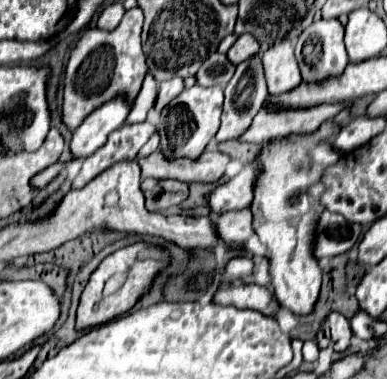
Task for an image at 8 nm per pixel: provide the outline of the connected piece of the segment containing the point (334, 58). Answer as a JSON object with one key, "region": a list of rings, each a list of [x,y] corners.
{"region":[[[318,19],[310,27],[302,31],[296,43],[296,61],[300,67],[300,75],[304,83],[320,83],[330,77],[340,77],[348,65],[348,55],[344,47],[344,27],[338,19]]]}

